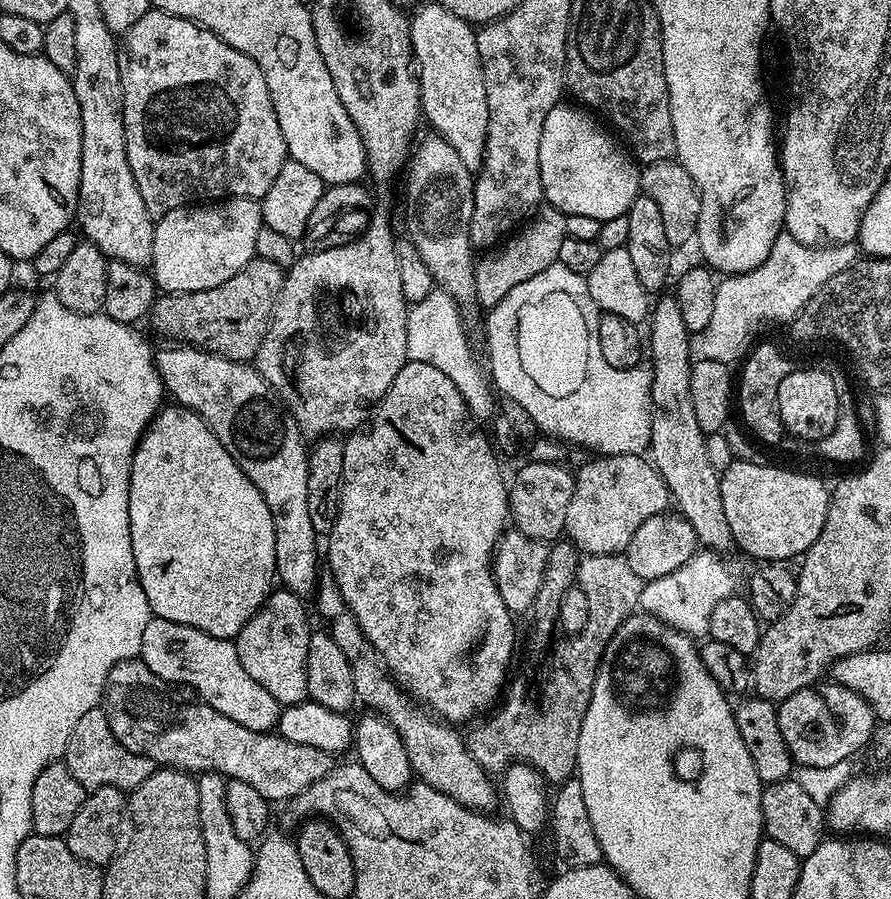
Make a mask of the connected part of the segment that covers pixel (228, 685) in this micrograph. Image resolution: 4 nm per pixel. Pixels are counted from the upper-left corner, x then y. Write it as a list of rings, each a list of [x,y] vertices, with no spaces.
[[[153,616],[150,622],[146,622],[146,630],[142,634],[139,659],[169,685],[192,684],[197,697],[203,692],[212,694],[220,690],[218,710],[228,710],[226,718],[250,730],[271,732],[277,727],[282,706],[267,690],[262,690],[262,686],[258,686],[250,674],[246,674],[232,640],[214,638],[202,630],[194,630],[194,626],[182,626],[182,622],[170,622],[166,618]]]

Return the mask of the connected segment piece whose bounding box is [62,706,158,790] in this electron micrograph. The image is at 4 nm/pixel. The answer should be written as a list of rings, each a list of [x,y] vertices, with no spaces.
[[[103,707],[86,710],[82,718],[78,718],[78,726],[70,734],[68,749],[64,751],[62,762],[78,778],[85,790],[114,786],[121,790],[131,790],[142,786],[146,778],[157,769],[156,763],[142,754],[134,754],[134,750],[126,750],[118,738],[114,738],[114,730],[110,730],[110,722],[106,718]]]

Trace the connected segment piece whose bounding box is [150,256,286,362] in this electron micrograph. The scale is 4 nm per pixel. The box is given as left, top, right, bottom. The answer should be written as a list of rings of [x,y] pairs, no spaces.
[[[256,256],[246,262],[234,278],[226,278],[222,286],[157,295],[152,303],[150,321],[168,339],[165,341],[190,344],[227,360],[255,361],[272,324],[272,312],[276,309],[285,275],[285,269]]]

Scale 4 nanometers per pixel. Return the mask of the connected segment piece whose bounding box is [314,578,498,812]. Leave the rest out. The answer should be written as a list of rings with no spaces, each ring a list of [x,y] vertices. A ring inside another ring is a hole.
[[[331,578],[319,581],[314,593],[315,600],[317,614],[328,623],[328,635],[334,638],[334,642],[338,642],[338,646],[342,646],[342,654],[346,654],[346,658],[352,661],[357,701],[368,707],[365,709],[379,712],[394,726],[395,732],[402,738],[417,779],[468,808],[491,811],[496,800],[498,802],[498,792],[495,785],[494,788],[492,786],[493,779],[489,773],[478,766],[477,760],[469,753],[465,739],[461,733],[459,736],[455,727],[434,717],[396,683],[383,661],[376,655],[376,647],[366,638],[366,634],[362,634],[354,614],[346,606],[338,586]]]

